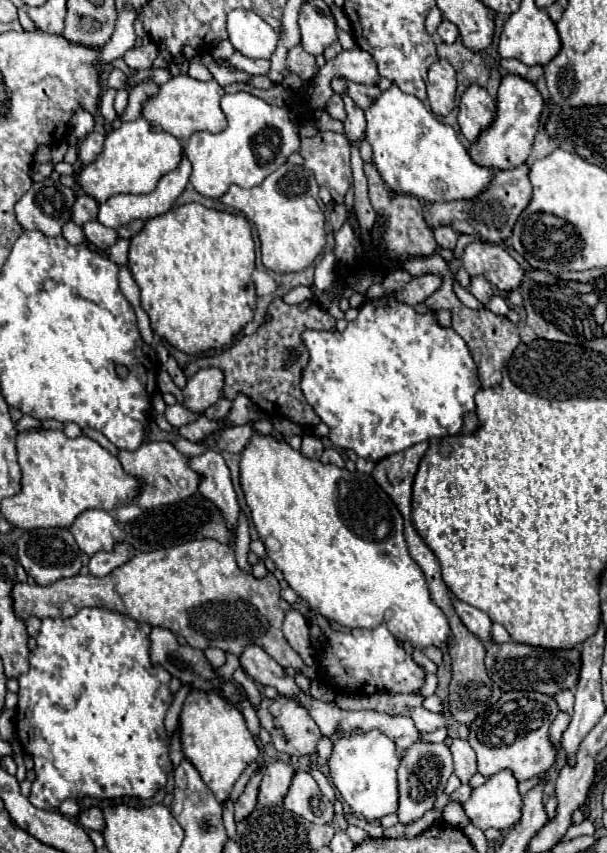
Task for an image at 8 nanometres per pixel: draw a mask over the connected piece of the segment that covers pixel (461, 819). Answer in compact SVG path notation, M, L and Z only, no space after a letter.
M447 802L443 808L443 820L455 828L465 828L469 824L461 802Z

